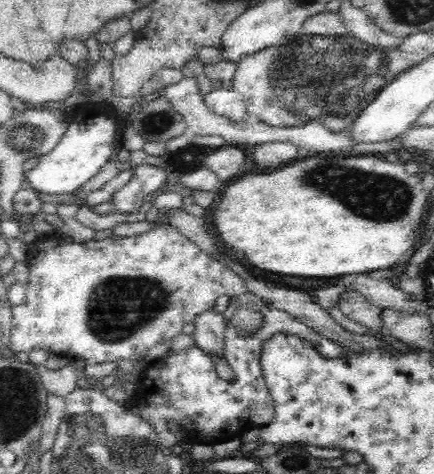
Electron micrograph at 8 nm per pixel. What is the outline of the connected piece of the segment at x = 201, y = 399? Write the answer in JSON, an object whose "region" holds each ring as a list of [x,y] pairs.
{"region":[[[244,293],[231,298],[226,312],[222,314],[225,319],[231,320],[239,310],[253,310],[262,317],[262,324],[251,333],[241,336],[235,327],[228,326],[224,333],[223,356],[233,371],[233,379],[222,379],[215,371],[211,356],[195,348],[163,358],[153,357],[149,360],[145,372],[140,375],[137,384],[138,393],[133,396],[143,421],[147,421],[160,441],[165,446],[177,444],[175,436],[166,434],[164,421],[175,420],[183,428],[190,444],[213,444],[221,440],[235,438],[240,432],[251,428],[263,428],[269,425],[274,418],[274,404],[261,375],[260,358],[265,338],[273,334],[296,334],[298,338],[306,338],[324,358],[344,358],[348,356],[349,349],[337,340],[329,340],[325,335],[319,334],[315,329],[303,324],[298,319],[283,310],[275,310],[264,304],[259,296]]]}

